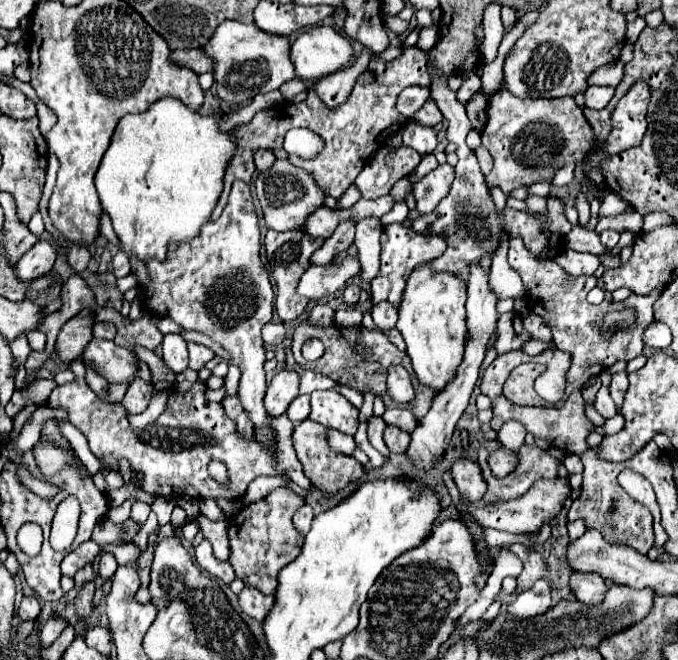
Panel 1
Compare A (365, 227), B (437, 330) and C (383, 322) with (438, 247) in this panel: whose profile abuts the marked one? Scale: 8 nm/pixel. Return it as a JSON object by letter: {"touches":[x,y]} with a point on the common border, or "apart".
{"A":{"touches":[381,256]},"B":{"touches":[407,280]},"C":{"touches":[386,301]}}

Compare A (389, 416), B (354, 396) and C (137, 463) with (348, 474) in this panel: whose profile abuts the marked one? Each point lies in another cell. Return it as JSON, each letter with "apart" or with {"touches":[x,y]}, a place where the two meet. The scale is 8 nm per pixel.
{"A":"apart","B":"apart","C":{"touches":[297,456]}}

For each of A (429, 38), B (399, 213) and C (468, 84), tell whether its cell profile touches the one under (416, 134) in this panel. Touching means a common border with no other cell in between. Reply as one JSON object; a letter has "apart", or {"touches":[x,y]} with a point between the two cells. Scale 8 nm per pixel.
{"A":"apart","B":"apart","C":"apart"}

